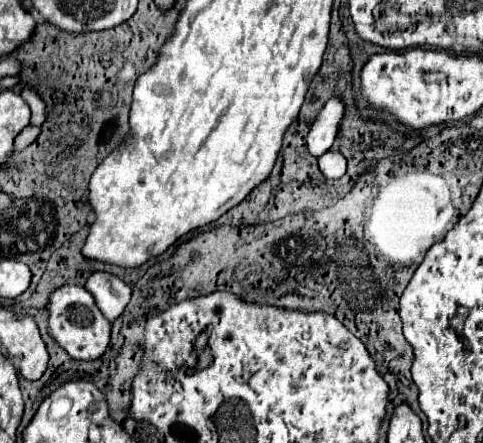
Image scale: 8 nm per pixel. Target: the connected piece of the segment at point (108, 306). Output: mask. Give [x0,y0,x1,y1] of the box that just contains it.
[85,271,131,321]

